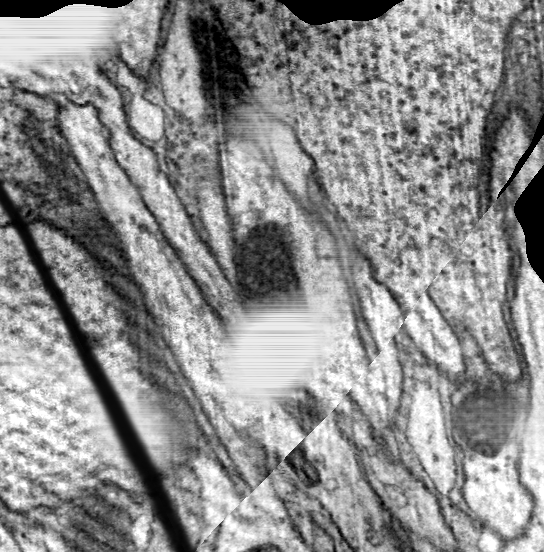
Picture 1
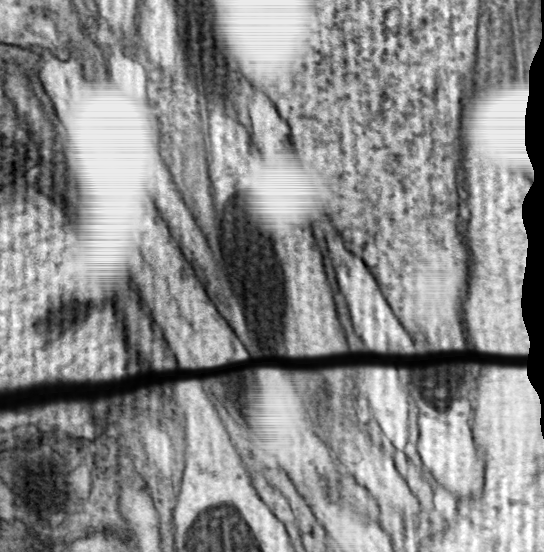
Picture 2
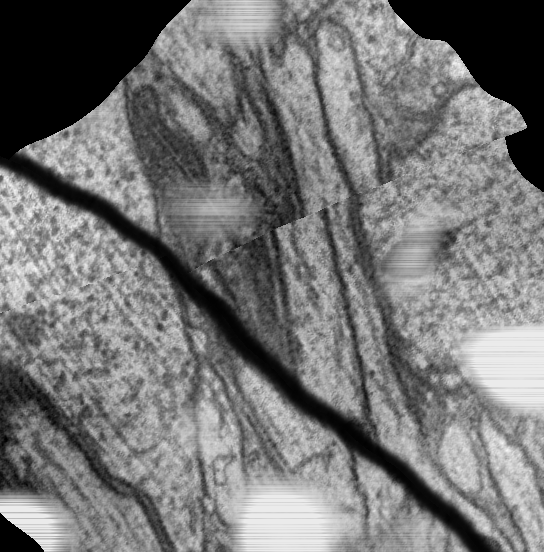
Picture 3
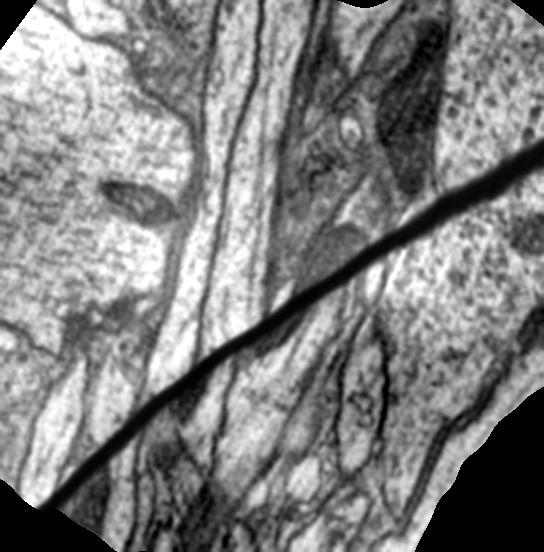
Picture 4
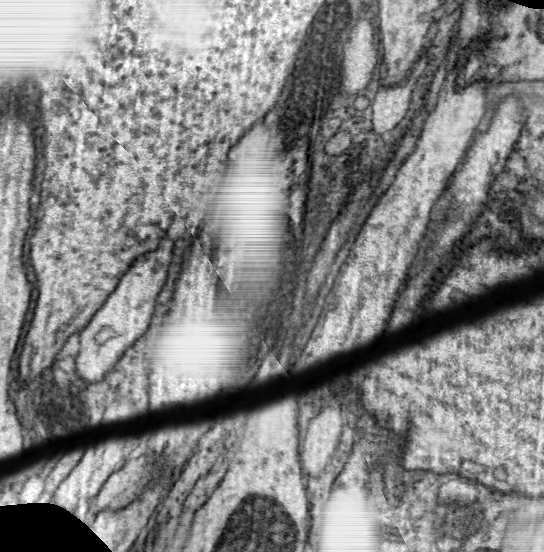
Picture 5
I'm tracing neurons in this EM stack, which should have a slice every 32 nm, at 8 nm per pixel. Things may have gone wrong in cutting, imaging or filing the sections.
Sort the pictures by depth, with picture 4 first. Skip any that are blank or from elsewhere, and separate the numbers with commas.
4, 3, 5, 2, 1

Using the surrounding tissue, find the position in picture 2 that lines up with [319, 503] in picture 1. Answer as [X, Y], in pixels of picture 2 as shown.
[274, 460]

